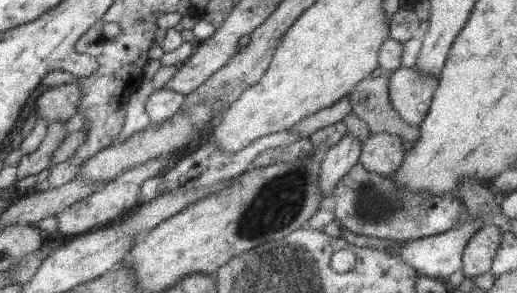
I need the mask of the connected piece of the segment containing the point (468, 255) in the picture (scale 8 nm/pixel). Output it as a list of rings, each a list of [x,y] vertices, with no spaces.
[[[491,224],[483,225],[471,234],[462,251],[462,272],[465,277],[490,271],[501,236],[499,228]]]

